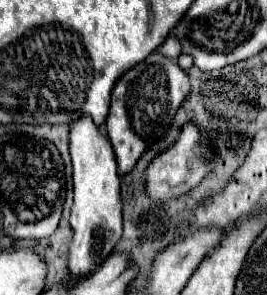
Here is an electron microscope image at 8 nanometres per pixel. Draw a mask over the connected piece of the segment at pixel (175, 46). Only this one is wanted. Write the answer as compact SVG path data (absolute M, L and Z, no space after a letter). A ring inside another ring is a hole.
M169 35L169 37L167 37L167 41L165 41L157 51L159 51L159 53L163 53L163 55L167 55L169 59L177 59L177 57L179 57L179 53L181 53L181 51L179 51L179 41L177 41L177 39L173 39L173 37Z

